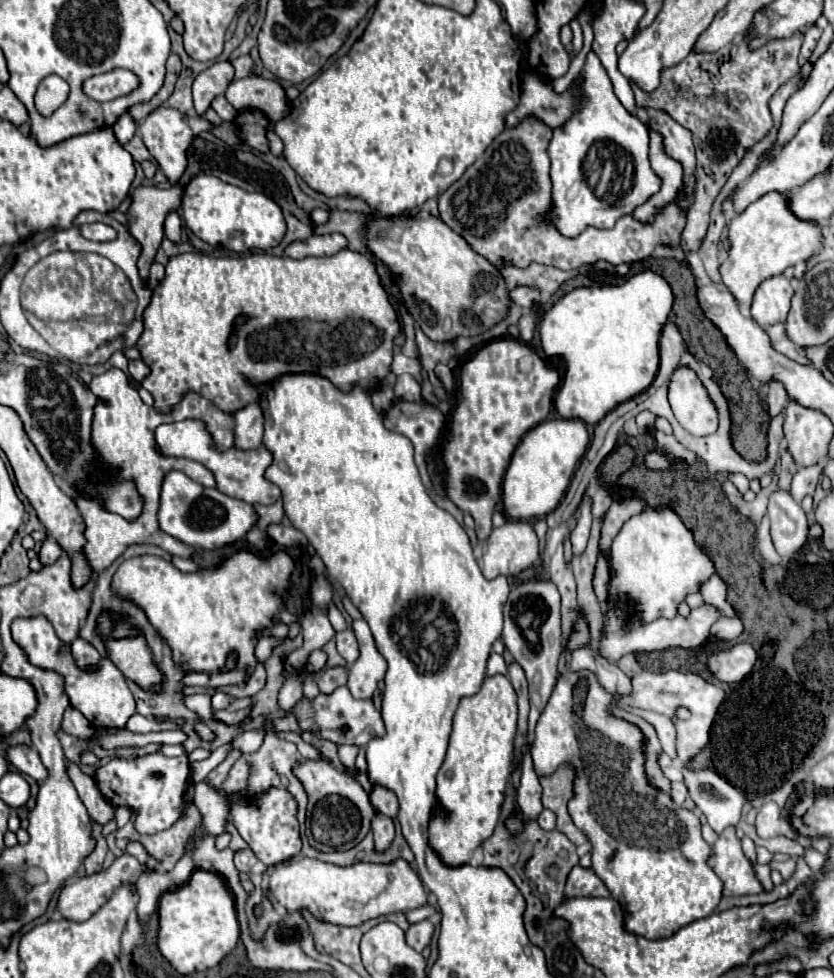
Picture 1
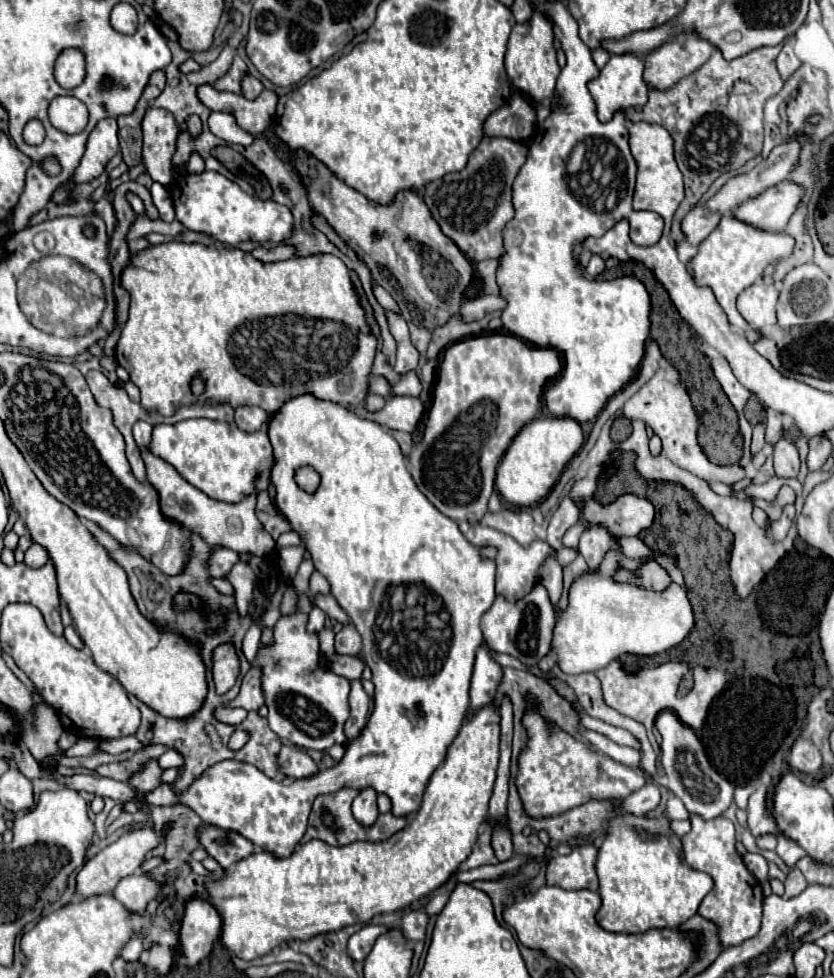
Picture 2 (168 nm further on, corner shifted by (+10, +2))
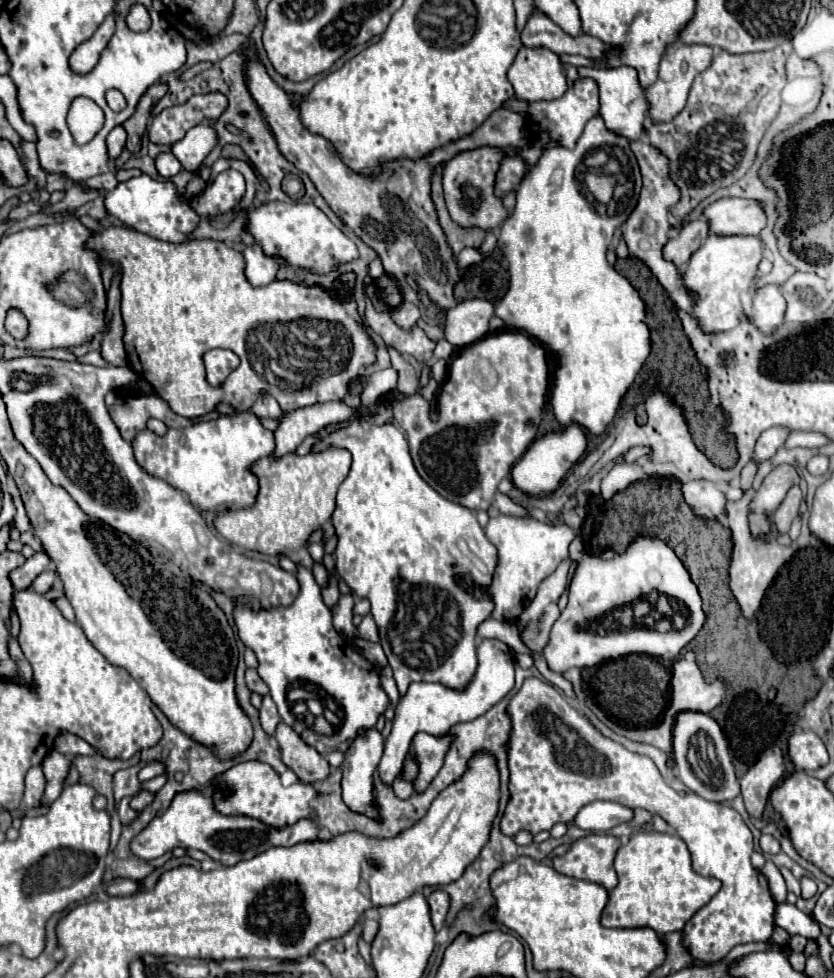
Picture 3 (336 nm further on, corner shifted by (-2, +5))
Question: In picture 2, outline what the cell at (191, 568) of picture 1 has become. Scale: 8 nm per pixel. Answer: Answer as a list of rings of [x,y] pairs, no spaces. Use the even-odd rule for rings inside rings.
[[[210,577],[210,585],[212,585],[220,595],[234,597],[234,587],[230,585],[228,579],[216,579],[216,577]]]

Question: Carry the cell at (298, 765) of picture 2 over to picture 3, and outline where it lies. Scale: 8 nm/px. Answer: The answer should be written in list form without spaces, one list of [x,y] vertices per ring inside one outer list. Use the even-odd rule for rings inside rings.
[[[284,722],[278,724],[276,740],[280,744],[282,762],[292,772],[296,772],[300,782],[312,784],[312,782],[324,780],[328,776],[330,766],[328,766],[326,758],[322,758],[312,746],[304,744],[300,740],[300,736],[296,736],[296,732],[292,728],[288,728],[288,724],[284,724]]]

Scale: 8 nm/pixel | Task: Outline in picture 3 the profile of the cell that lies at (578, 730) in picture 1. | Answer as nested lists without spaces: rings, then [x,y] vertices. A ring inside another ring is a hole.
[[[636,832],[630,840],[620,846],[614,868],[618,872],[618,886],[610,892],[608,904],[602,912],[602,926],[606,928],[652,928],[658,936],[682,930],[684,924],[708,904],[708,900],[720,890],[720,880],[704,878],[692,870],[690,852],[684,840],[674,834],[662,832]]]

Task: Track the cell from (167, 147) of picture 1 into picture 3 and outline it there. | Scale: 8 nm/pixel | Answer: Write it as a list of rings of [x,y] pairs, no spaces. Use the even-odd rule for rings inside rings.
[[[222,92],[192,96],[184,104],[164,108],[158,116],[154,116],[152,124],[148,126],[150,142],[172,146],[192,126],[204,120],[218,120],[226,108],[228,108],[228,98]]]

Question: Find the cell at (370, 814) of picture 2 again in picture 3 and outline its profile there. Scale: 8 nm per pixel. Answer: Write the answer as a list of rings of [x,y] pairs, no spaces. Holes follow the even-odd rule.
[[[482,640],[476,648],[478,668],[476,668],[470,684],[462,690],[448,688],[440,682],[412,682],[408,686],[406,694],[400,696],[400,700],[394,708],[392,732],[386,738],[384,756],[378,766],[378,772],[384,782],[394,782],[394,778],[400,772],[404,758],[410,750],[410,742],[412,742],[414,734],[426,732],[432,736],[442,736],[452,726],[474,720],[476,716],[482,716],[484,712],[488,712],[488,708],[498,704],[514,688],[514,656],[506,648],[508,646],[500,640]]]

